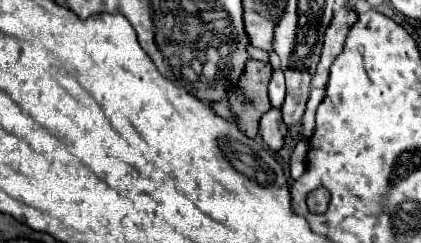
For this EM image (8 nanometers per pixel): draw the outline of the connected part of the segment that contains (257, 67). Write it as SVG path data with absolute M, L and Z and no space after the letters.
M251 60L237 90L229 94L231 112L235 114L241 132L245 132L249 138L257 136L261 116L271 110L271 102L267 98L269 78L271 66L259 60Z

